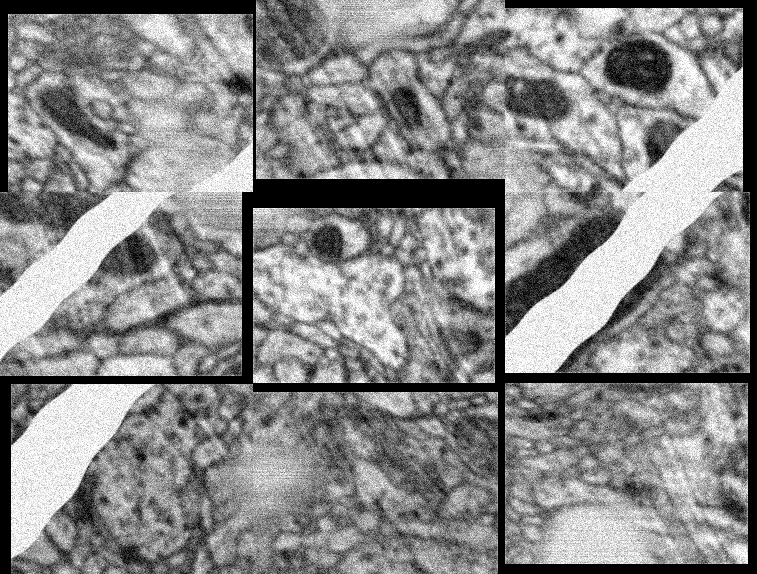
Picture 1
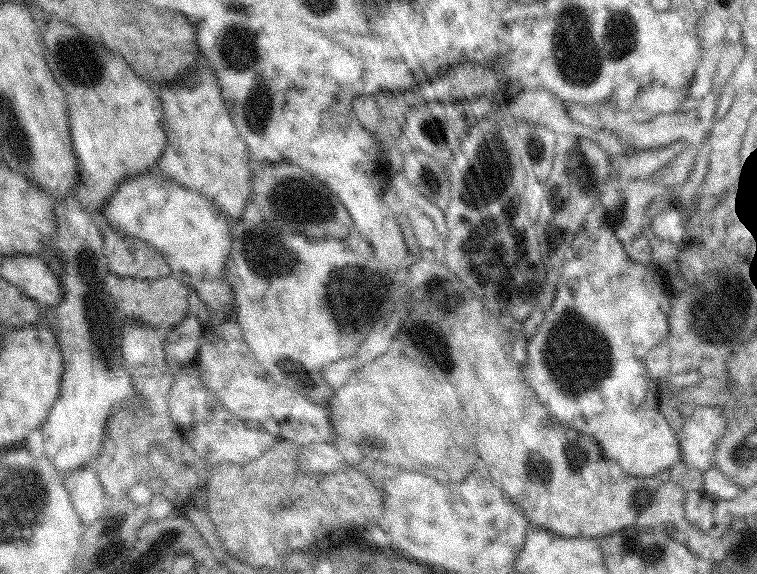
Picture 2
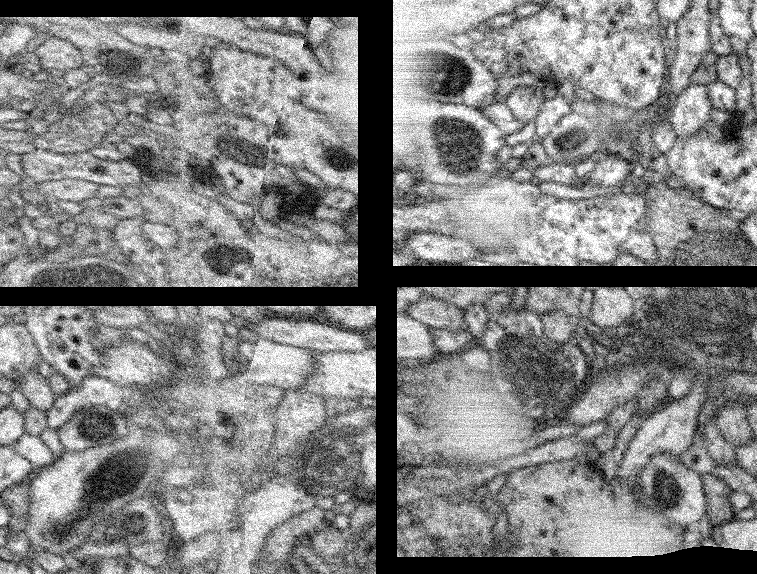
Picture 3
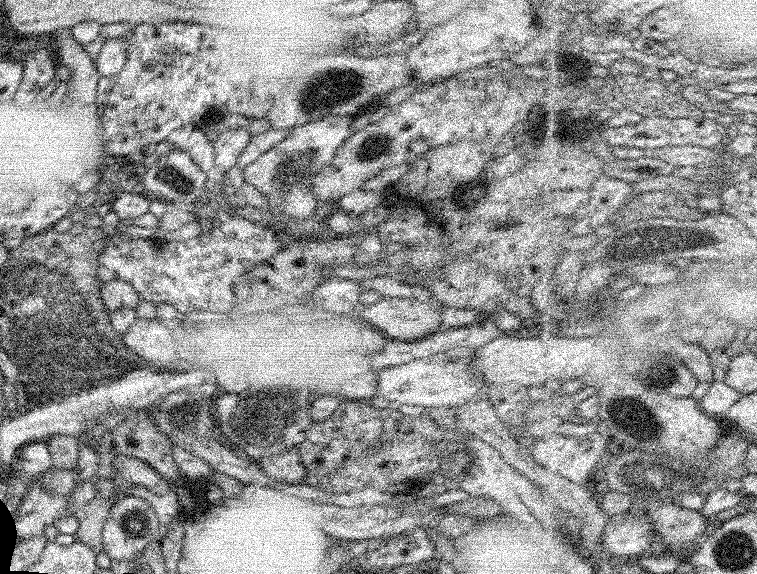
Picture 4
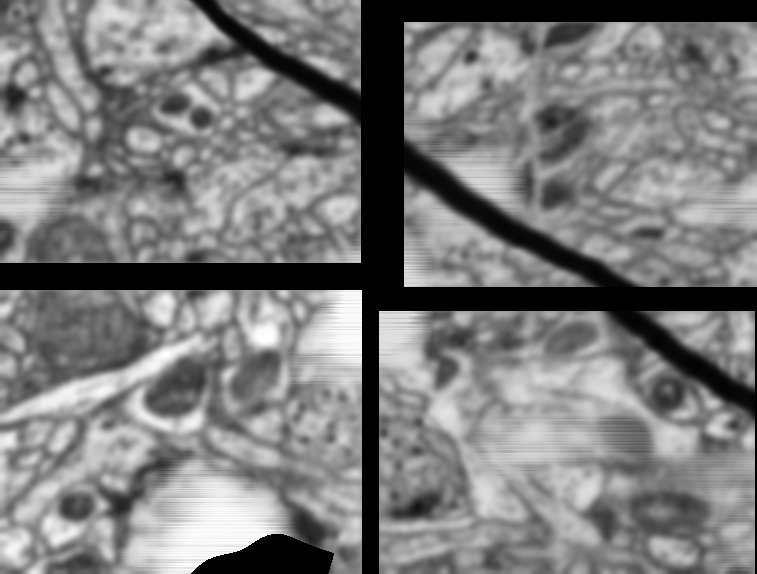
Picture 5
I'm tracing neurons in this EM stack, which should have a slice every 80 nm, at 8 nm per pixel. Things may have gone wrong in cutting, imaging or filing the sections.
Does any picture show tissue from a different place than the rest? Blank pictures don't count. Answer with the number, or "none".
2

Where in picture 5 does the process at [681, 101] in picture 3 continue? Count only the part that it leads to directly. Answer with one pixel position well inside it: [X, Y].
[64, 111]

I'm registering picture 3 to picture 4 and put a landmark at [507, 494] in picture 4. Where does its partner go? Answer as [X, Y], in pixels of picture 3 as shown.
[274, 512]

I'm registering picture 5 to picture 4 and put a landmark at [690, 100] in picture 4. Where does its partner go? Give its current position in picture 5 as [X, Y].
[683, 130]

